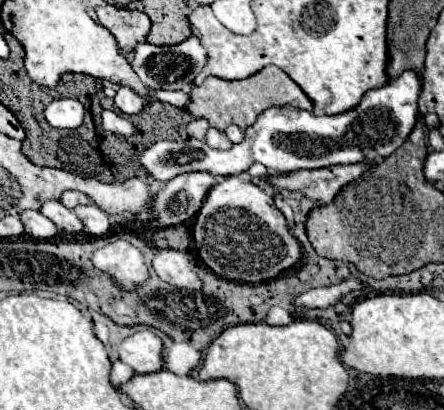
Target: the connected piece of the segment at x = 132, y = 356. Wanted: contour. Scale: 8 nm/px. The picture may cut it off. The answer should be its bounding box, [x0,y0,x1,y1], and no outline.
[117,329,163,373]

